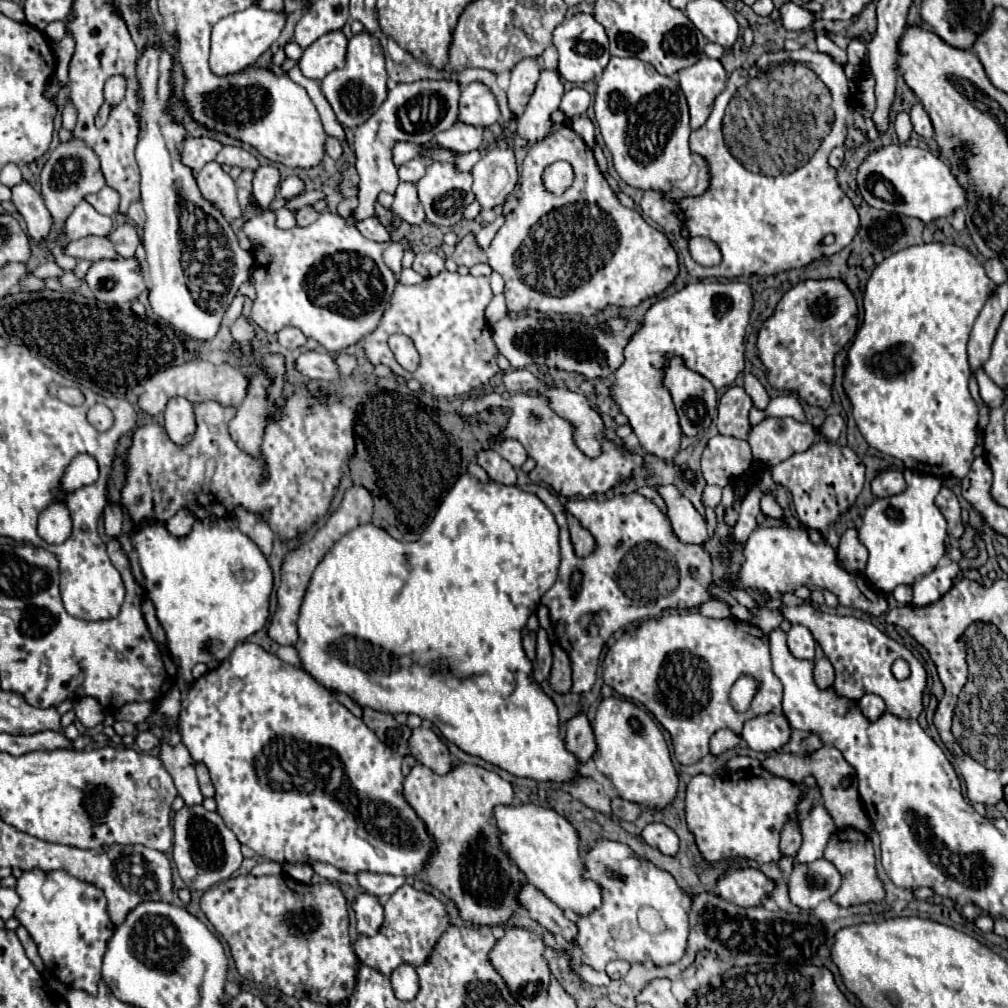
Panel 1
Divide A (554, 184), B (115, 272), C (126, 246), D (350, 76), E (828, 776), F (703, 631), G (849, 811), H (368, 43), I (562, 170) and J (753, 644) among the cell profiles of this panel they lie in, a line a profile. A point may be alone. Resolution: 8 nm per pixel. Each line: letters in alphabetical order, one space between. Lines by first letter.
A I
B
C
D H
E G
F J

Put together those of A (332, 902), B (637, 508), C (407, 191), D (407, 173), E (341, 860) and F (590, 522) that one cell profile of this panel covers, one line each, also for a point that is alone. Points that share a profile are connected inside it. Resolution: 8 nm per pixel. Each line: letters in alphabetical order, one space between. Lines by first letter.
A
B F
C
D
E

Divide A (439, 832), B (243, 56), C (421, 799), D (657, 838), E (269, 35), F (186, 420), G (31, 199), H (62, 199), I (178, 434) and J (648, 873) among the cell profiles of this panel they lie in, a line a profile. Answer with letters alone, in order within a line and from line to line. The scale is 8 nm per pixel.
A C
B E
D
F I
G
H
J

